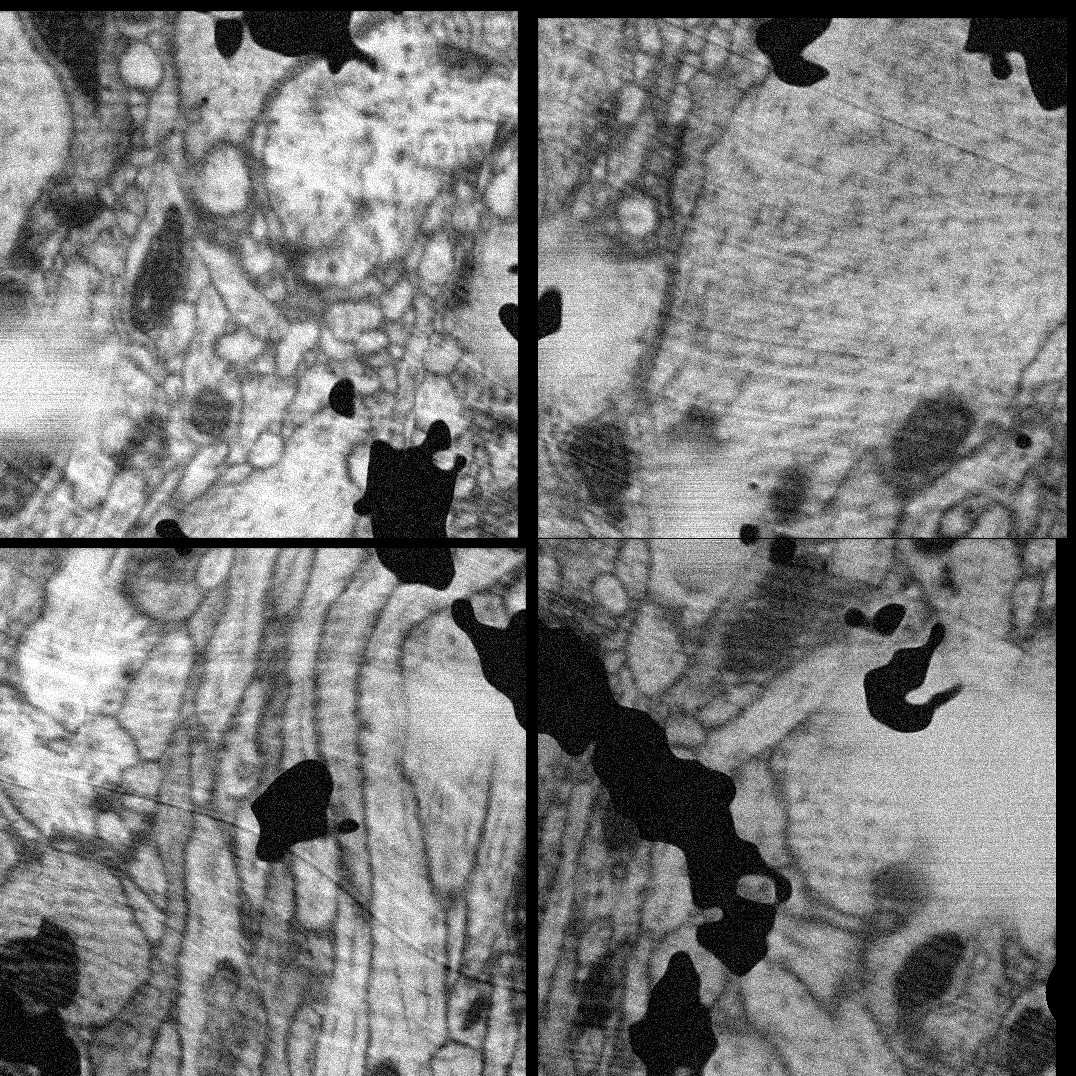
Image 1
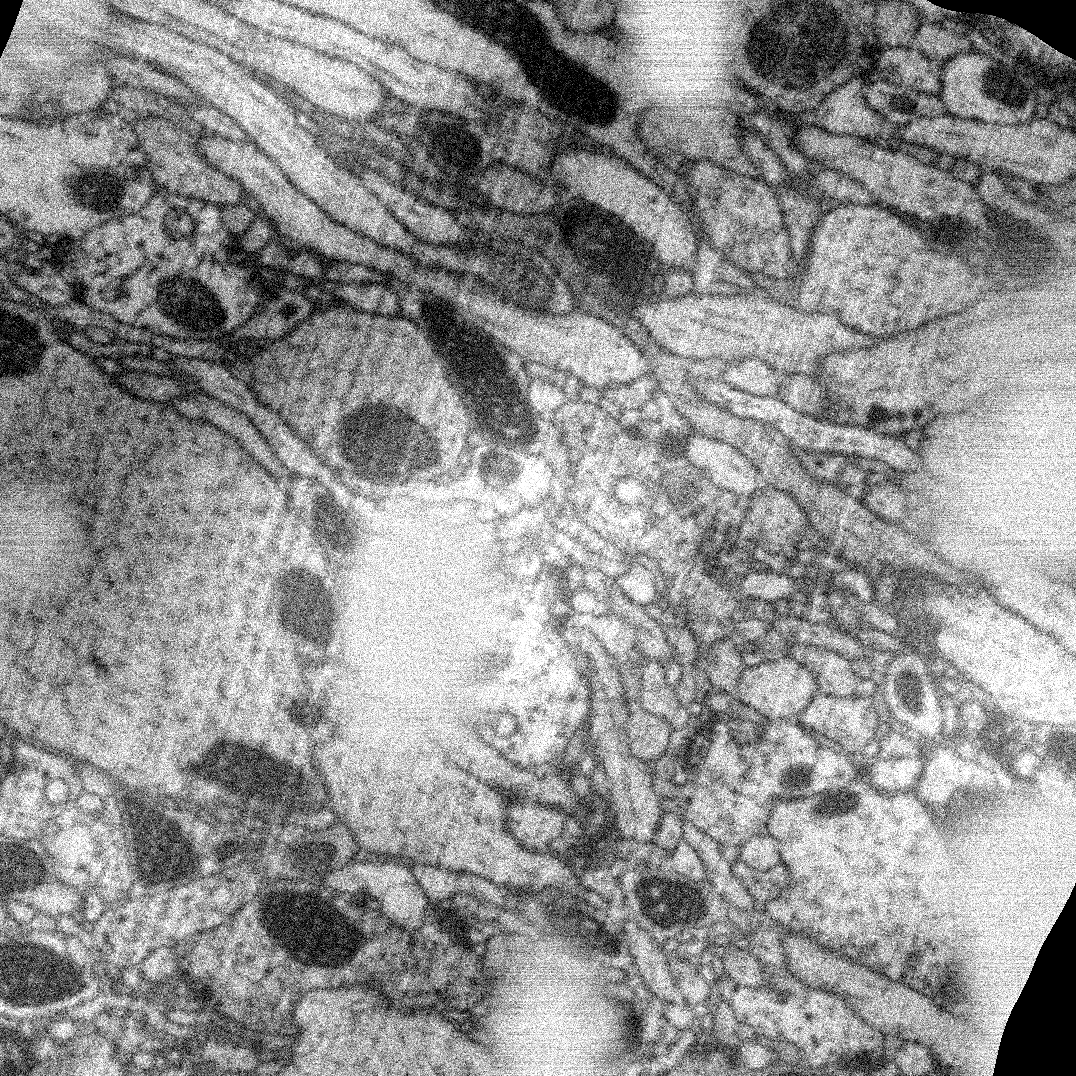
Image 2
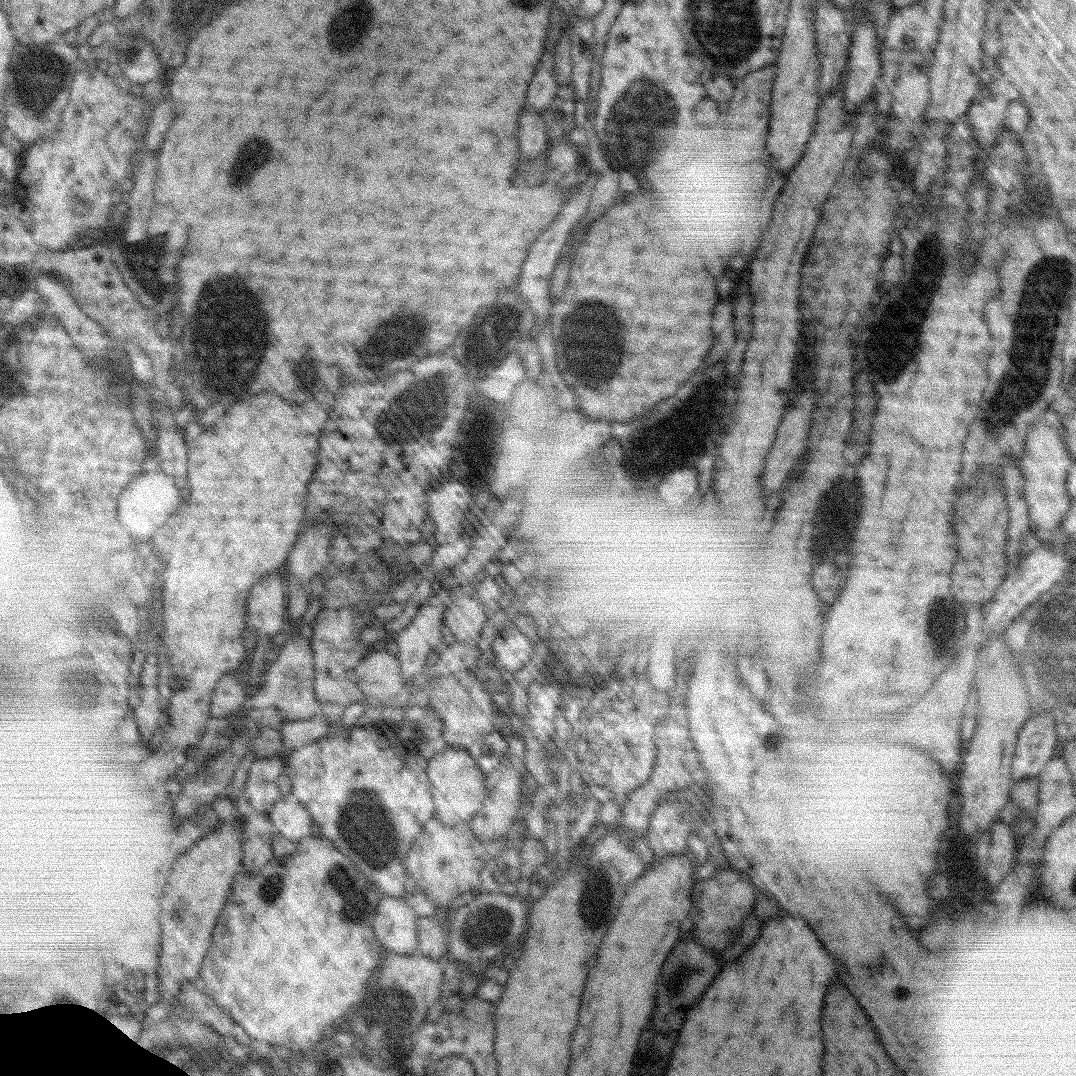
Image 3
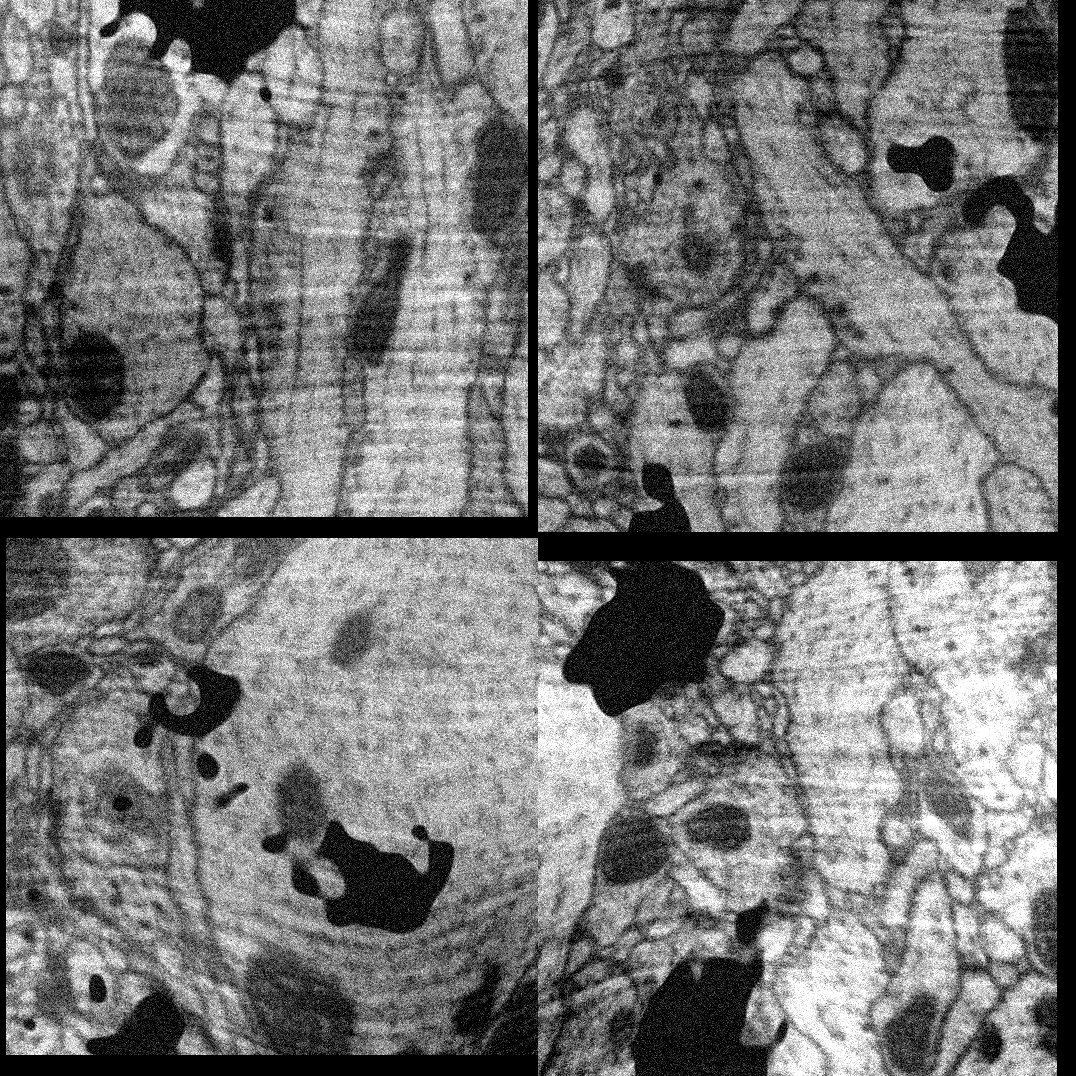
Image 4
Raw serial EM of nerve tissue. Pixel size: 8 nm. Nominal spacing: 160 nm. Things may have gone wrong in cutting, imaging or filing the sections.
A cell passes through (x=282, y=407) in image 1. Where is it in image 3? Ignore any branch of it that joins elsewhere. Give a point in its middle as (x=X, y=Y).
(x=259, y=832)

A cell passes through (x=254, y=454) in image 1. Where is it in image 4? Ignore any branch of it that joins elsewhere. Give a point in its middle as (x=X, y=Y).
(x=1001, y=943)

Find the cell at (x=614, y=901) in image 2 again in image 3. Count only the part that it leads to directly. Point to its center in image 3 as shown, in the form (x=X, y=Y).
(x=229, y=699)

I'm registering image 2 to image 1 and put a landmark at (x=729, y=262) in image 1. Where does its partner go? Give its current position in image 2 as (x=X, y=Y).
(x=55, y=686)

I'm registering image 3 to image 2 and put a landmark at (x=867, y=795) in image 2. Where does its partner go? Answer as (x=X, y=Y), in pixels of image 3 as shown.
(x=373, y=916)

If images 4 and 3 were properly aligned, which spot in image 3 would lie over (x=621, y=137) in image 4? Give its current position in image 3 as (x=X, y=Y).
(x=562, y=630)

